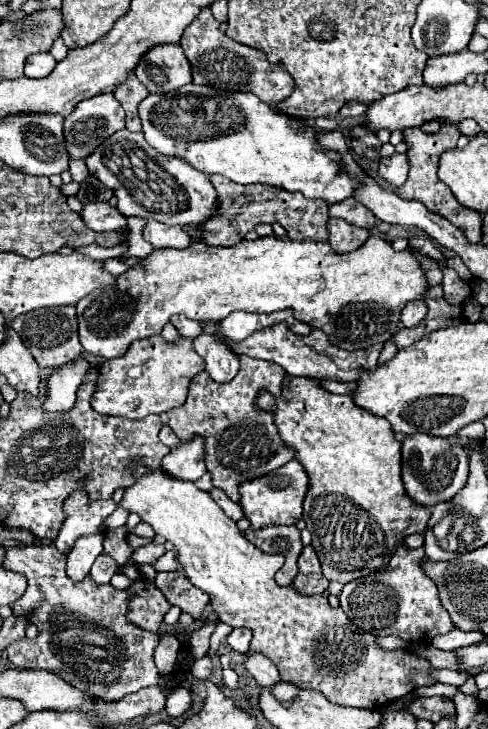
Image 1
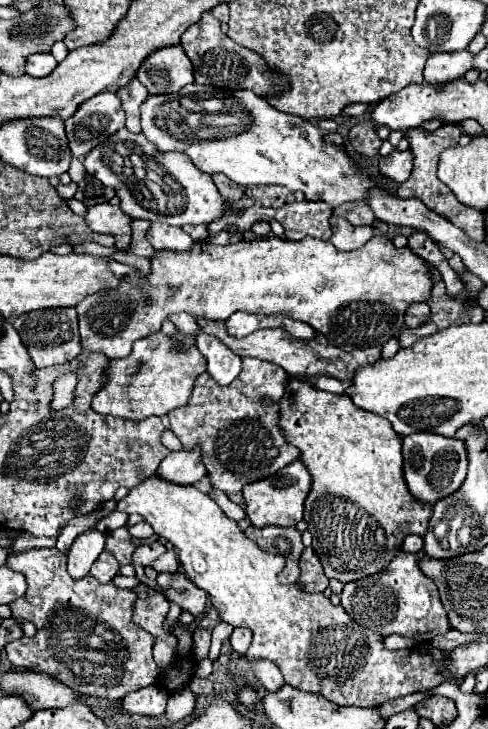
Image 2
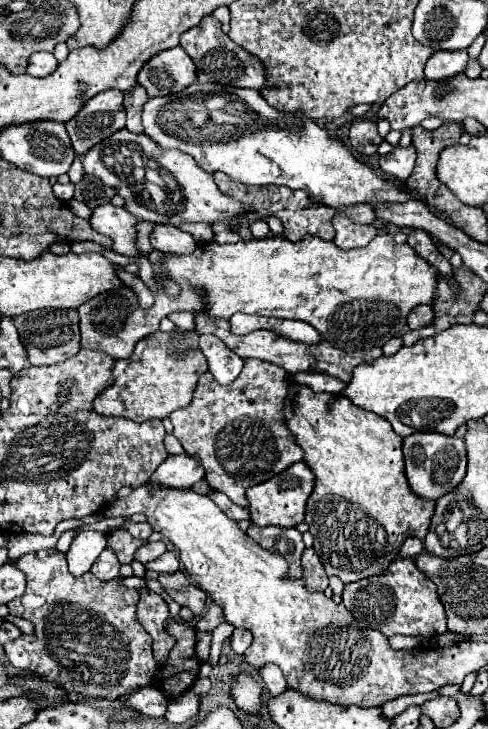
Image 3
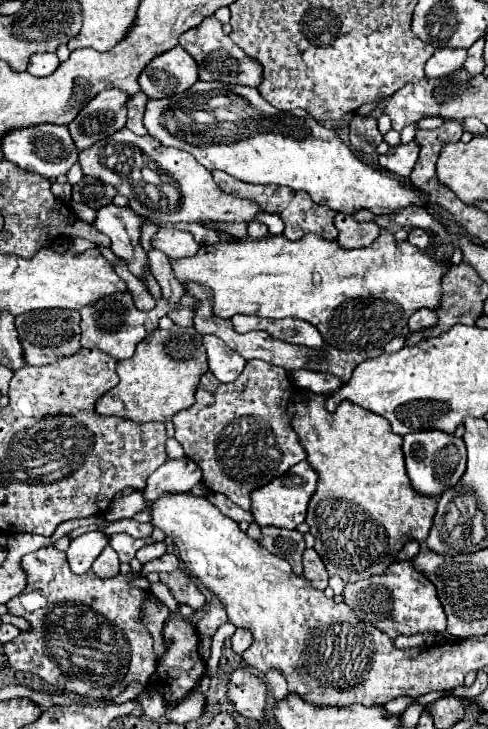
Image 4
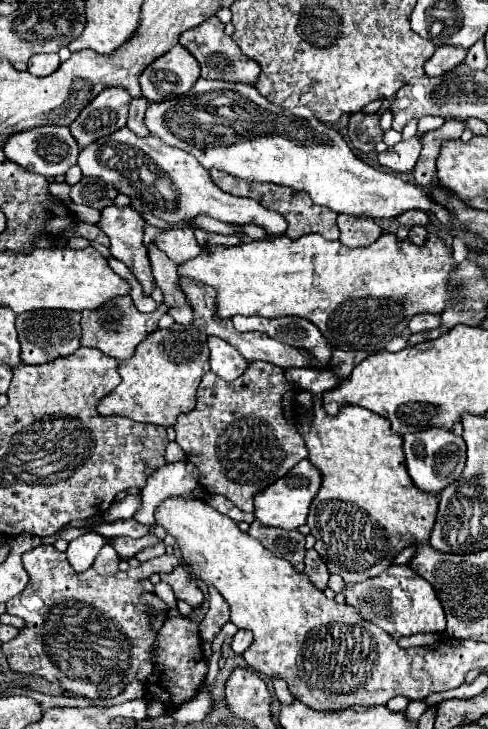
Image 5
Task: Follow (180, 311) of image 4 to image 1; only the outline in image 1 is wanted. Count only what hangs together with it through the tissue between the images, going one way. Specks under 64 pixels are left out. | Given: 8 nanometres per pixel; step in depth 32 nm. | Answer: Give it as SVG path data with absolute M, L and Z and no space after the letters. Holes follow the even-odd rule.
M184 314L172 316L170 322L178 328L178 332L180 332L184 338L196 338L196 336L202 334L202 324L196 322L196 320L190 320L190 318L184 316Z

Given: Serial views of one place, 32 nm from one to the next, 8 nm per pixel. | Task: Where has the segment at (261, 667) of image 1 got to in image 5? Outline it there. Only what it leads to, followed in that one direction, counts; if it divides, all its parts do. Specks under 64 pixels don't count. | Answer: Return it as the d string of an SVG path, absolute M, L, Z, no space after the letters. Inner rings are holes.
M272 678L272 684L274 684L274 694L276 694L276 698L278 698L280 702L284 702L284 704L292 704L292 700L296 700L296 698L288 692L288 686L284 684L284 680L280 680L280 678Z

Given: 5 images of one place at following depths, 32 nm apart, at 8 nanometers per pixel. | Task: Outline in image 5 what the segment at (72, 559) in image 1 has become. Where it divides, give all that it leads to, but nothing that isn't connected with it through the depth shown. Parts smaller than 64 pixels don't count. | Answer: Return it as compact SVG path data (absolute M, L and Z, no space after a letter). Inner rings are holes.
M86 532L78 538L74 538L70 544L68 544L68 550L66 550L66 556L72 564L72 568L76 572L84 572L92 566L96 554L100 552L100 548L106 544L106 540L102 536L96 536L92 532Z

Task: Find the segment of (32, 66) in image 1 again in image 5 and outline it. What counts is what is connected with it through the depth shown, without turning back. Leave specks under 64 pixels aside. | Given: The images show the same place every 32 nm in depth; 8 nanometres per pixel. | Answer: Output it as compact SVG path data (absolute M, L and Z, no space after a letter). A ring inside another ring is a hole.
M36 54L28 62L28 72L32 76L48 76L48 74L56 72L58 66L60 66L58 54Z

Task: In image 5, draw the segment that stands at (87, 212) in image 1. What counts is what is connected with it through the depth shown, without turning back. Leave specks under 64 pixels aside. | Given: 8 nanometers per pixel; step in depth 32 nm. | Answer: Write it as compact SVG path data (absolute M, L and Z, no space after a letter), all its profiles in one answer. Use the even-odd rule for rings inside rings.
M108 206L102 210L100 226L110 238L110 254L128 266L142 284L144 294L150 296L154 290L154 276L142 240L146 226L144 218L132 206Z

